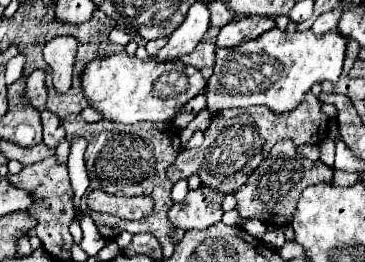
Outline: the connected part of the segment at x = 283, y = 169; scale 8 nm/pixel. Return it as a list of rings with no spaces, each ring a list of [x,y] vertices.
[[[293,140],[277,142],[269,156],[259,164],[259,168],[249,176],[249,180],[235,192],[237,212],[243,218],[257,218],[265,224],[287,226],[293,220],[295,206],[301,198],[303,188],[319,182],[331,182],[333,170],[323,162],[311,162],[303,156],[293,156]]]

